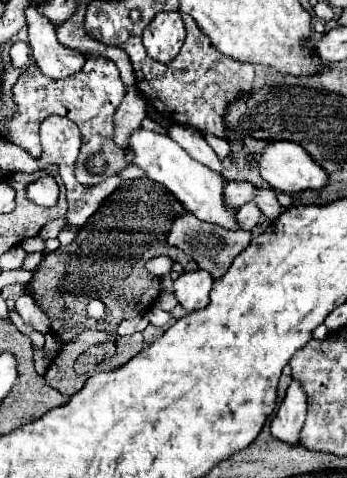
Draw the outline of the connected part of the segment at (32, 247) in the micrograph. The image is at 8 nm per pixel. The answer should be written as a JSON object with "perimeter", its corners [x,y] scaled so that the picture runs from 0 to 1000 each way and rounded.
{"perimeter":[[[107,492],[107,496],[95,496],[95,500],[72,500],[66,508],[61,508],[61,517],[66,517],[66,525],[84,533],[84,529],[130,529],[135,521],[130,521],[130,504]]]}

